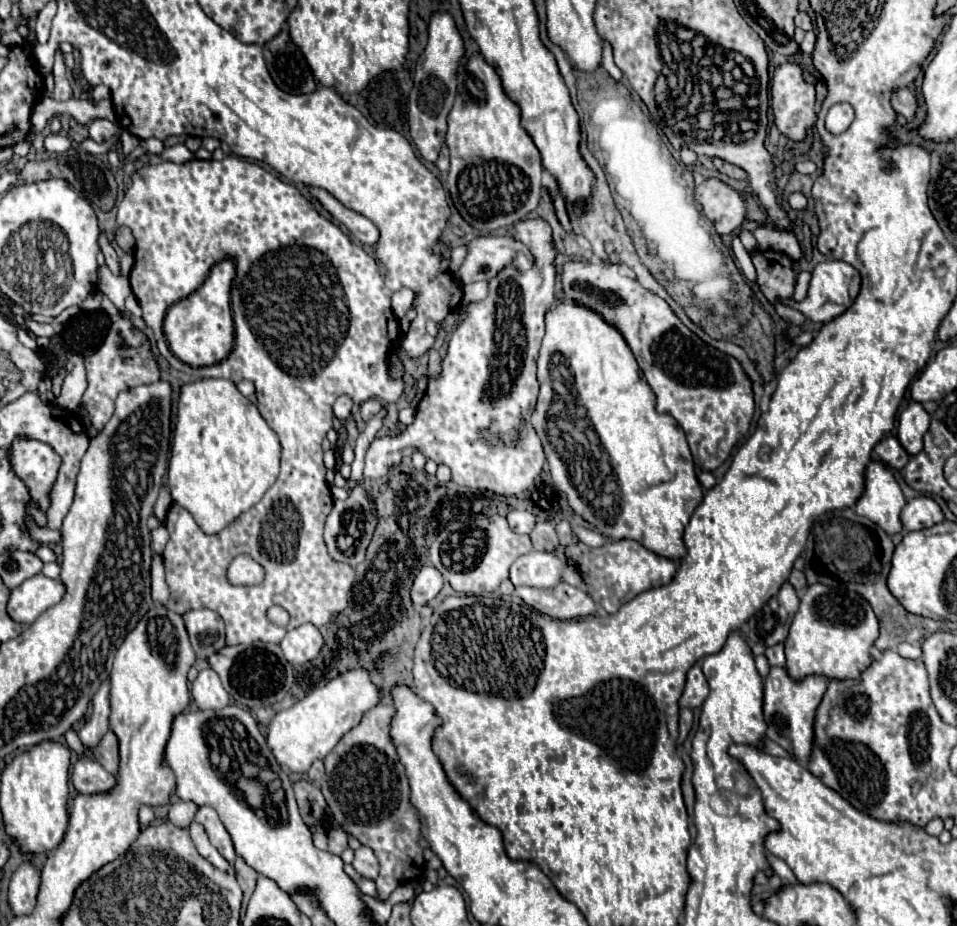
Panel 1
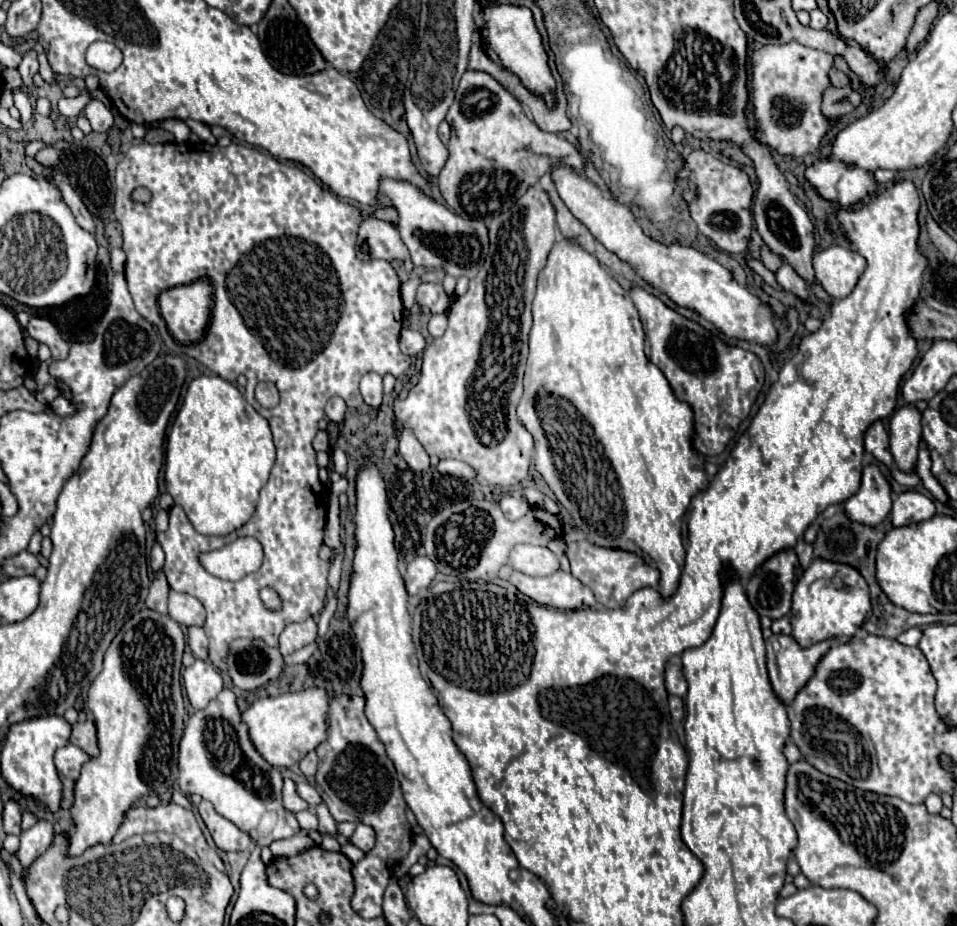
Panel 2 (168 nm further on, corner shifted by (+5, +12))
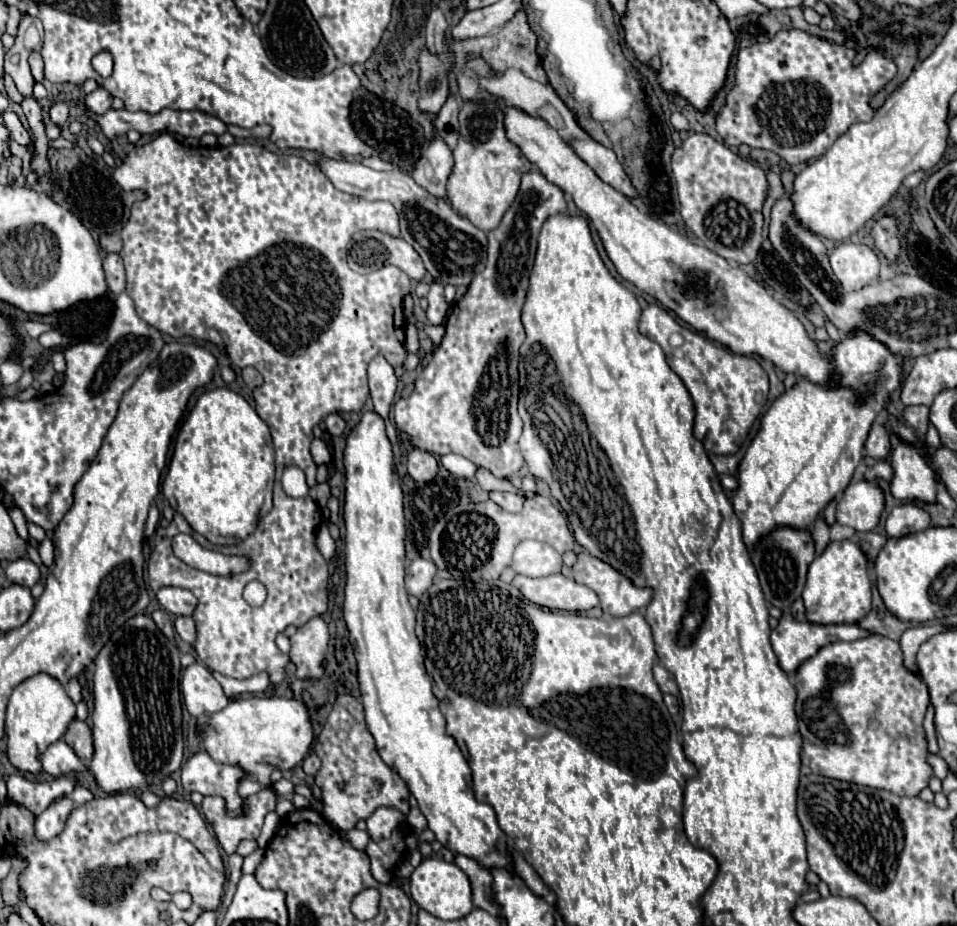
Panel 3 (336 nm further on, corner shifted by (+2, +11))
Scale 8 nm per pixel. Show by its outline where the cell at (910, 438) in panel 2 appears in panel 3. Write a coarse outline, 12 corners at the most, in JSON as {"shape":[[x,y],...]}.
{"shape":[[902,441],[890,455],[892,495],[936,501],[922,449]]}

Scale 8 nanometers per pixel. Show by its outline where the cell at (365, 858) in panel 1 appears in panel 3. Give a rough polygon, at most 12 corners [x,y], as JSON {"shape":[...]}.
{"shape":[[378,809],[368,819],[374,843],[388,839],[404,821],[396,809]]}

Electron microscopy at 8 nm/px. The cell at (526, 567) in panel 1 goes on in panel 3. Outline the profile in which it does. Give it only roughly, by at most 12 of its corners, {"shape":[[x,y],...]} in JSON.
{"shape":[[522,541],[512,569],[546,577],[562,569],[562,557],[540,541]]}

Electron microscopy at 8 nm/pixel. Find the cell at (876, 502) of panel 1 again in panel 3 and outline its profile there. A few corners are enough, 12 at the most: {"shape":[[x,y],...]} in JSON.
{"shape":[[854,481],[838,499],[836,519],[872,531],[884,511],[882,489]]}

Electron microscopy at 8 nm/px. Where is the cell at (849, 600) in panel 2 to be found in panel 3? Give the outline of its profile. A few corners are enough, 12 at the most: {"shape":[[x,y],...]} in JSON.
{"shape":[[834,541],[802,593],[816,625],[860,623],[872,609],[866,555]]}

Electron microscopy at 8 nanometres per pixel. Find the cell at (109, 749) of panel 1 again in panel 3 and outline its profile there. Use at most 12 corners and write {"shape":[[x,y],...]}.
{"shape":[[74,719],[64,741],[84,761],[92,759],[92,731]]}

